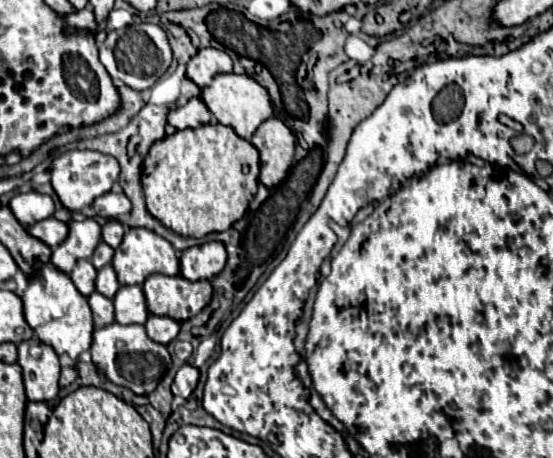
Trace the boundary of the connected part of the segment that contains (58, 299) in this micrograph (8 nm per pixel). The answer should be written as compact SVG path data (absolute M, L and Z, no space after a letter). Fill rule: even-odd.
M40 260L34 262L34 272L28 276L28 288L22 292L24 318L34 334L48 346L56 350L58 356L68 354L72 360L90 348L92 342L92 312L88 308L88 300L76 290L70 276L52 264L44 264Z

